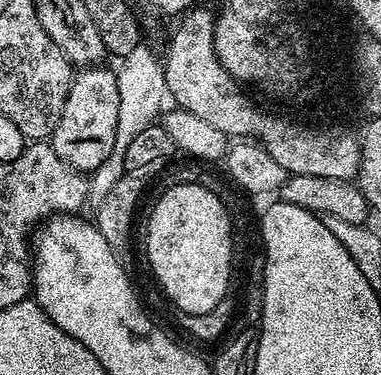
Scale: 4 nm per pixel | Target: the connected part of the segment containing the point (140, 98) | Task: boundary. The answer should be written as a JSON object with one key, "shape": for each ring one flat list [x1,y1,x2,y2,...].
{"shape":[[146,45,132,49,132,53,125,55,121,63,122,68,117,68,116,71,120,89,120,117,116,121,116,145,112,153,108,153,107,160,88,175,88,199,94,205,104,201,104,197,111,193,114,183,127,174,124,153,128,153,132,137,136,137,136,133,144,133,144,129,151,127,163,110,162,102,167,102,168,99,163,60,159,56,157,59]]}

